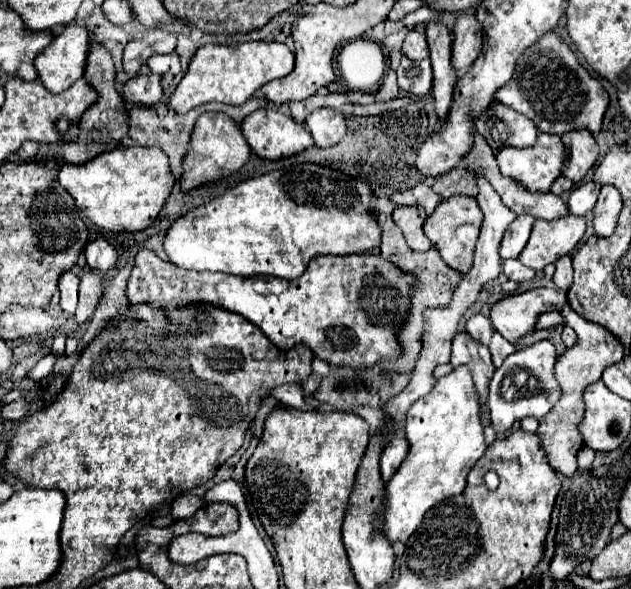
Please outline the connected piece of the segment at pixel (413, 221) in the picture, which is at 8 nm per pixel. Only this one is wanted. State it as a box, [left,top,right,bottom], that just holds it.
[392,207,432,251]

